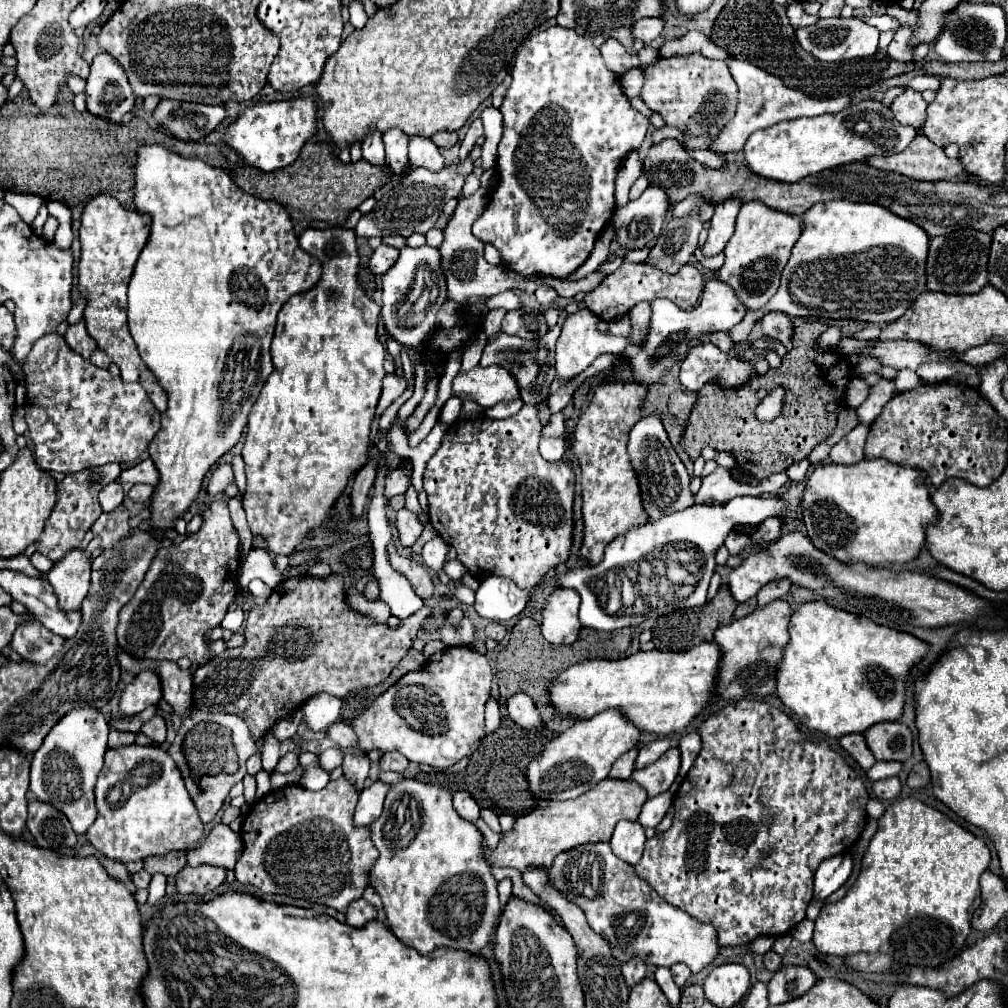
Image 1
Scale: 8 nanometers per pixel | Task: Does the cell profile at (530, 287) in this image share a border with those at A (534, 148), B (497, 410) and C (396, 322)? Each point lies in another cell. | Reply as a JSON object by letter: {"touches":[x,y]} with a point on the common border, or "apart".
{"A":{"touches":[532,275]},"B":"apart","C":{"touches":[444,272]}}

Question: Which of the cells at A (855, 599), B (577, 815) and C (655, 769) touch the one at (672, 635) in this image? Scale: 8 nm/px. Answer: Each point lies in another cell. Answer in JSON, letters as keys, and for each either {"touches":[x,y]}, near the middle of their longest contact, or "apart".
{"A":{"touches":[731,593]},"B":"apart","C":"apart"}

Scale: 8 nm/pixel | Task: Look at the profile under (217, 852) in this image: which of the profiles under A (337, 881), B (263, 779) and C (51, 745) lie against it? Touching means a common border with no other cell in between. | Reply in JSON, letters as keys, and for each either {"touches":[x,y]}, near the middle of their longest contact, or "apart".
{"A":{"touches":[240,840]},"B":"apart","C":"apart"}

